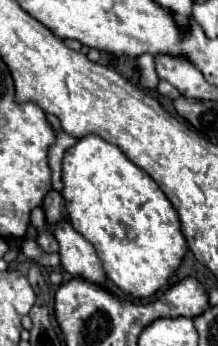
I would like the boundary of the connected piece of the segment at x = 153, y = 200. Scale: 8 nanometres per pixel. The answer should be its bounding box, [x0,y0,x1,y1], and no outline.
[62,134,186,298]

